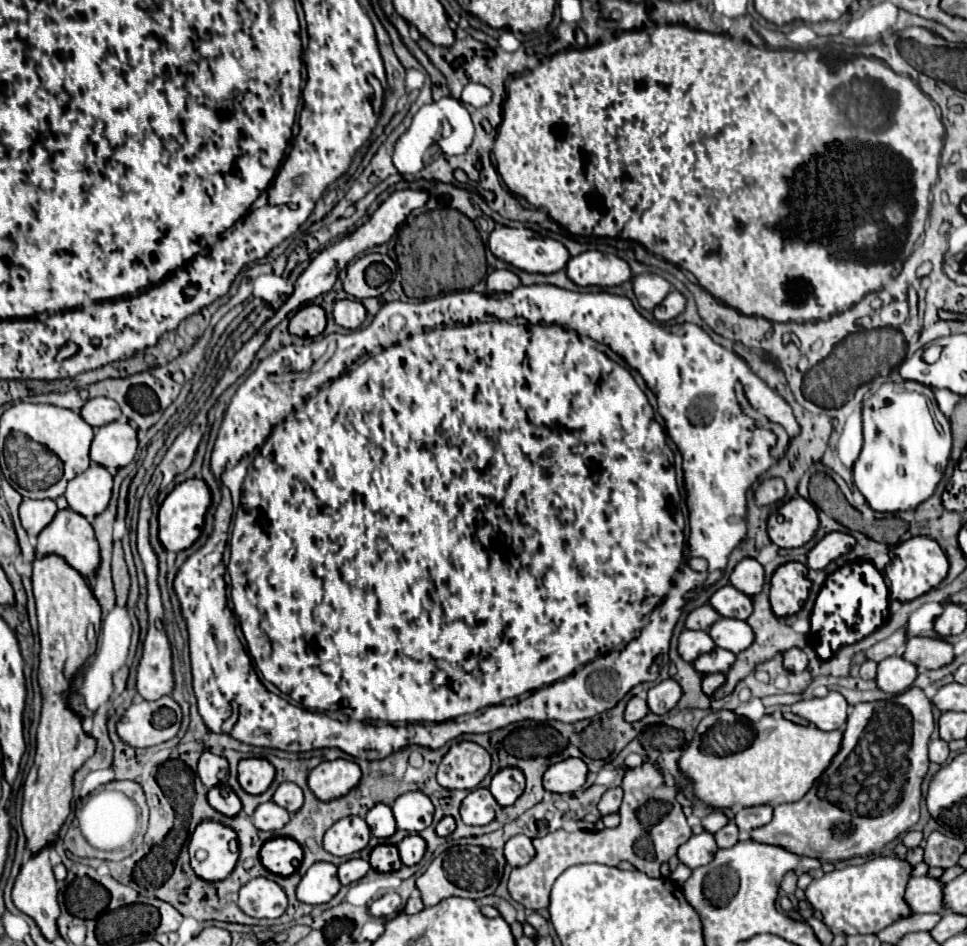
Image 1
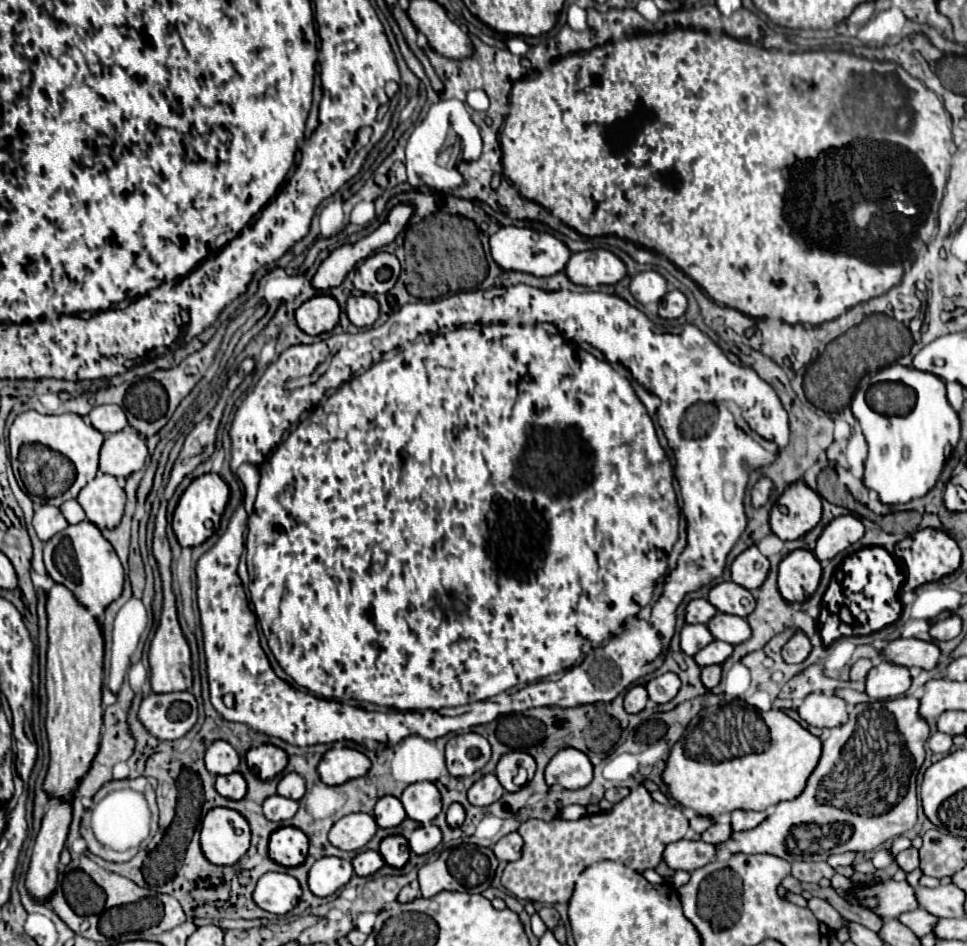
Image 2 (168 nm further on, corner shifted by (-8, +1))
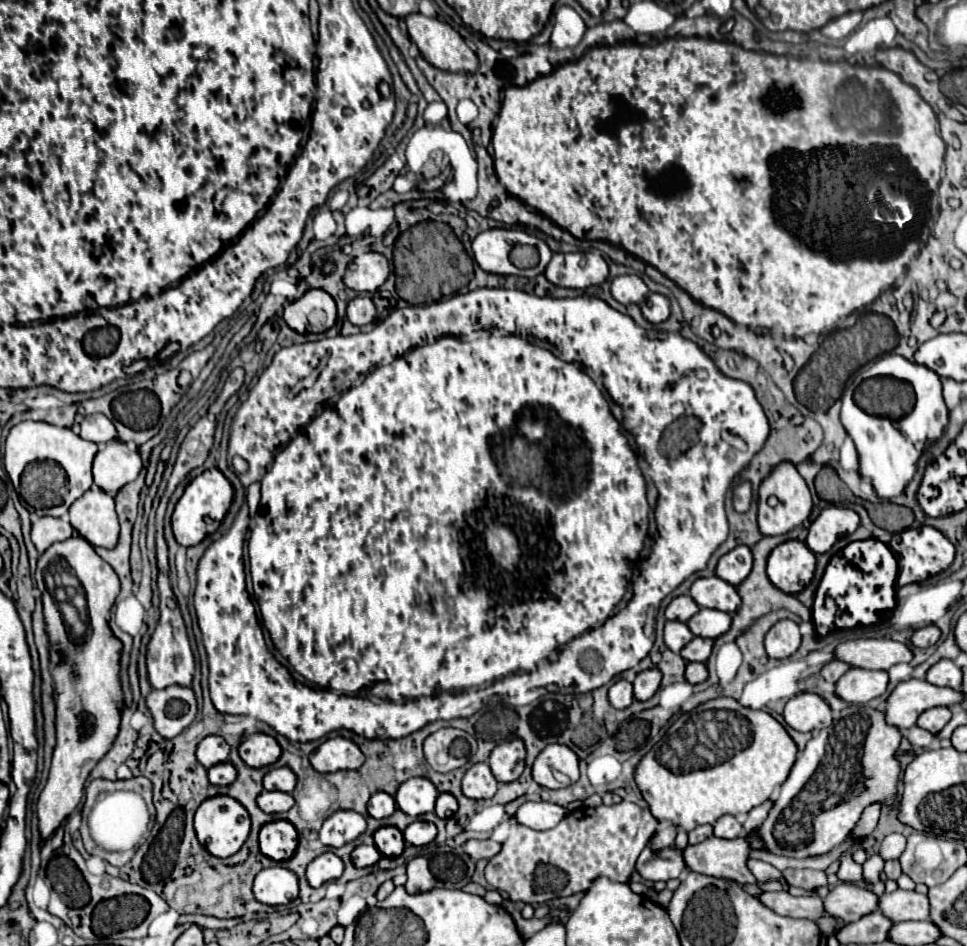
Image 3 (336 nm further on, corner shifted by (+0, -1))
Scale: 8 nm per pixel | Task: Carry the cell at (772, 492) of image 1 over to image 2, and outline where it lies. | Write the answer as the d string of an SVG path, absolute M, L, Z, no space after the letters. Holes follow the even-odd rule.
M760 477L758 483L752 487L752 507L758 509L758 507L766 505L770 493L772 493L772 481L766 477Z

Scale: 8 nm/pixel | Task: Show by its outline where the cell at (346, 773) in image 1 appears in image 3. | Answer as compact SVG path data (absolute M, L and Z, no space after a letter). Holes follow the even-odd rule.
M344 737L324 741L312 755L310 763L318 773L334 773L346 769L360 769L364 763L362 751Z

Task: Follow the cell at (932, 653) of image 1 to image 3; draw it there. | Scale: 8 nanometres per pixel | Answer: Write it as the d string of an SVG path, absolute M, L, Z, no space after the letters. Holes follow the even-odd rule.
M856 639L836 647L836 659L862 669L890 669L896 663L910 663L912 651L908 645L894 639Z

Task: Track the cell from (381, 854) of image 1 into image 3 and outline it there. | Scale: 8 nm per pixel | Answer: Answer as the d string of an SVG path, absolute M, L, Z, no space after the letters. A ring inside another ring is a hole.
M380 827L374 833L374 843L384 857L400 857L404 851L402 833L396 827Z

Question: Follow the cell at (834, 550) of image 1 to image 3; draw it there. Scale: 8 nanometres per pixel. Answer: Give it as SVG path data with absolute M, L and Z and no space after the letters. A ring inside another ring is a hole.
M828 507L824 509L816 521L812 521L806 545L812 553L826 553L840 537L852 535L860 523L860 517L846 507Z

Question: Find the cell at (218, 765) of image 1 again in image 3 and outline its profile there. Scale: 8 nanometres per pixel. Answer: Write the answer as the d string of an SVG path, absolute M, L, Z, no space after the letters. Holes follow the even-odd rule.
M210 735L210 737L204 737L196 749L196 759L206 767L214 767L218 763L224 763L228 761L228 755L230 755L230 745L218 737L218 735Z

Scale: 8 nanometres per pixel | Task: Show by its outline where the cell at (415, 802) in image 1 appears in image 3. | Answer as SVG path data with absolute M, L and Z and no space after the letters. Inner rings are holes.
M412 777L410 781L404 781L398 787L398 793L394 799L400 811L404 811L410 817L418 817L434 811L436 797L438 797L438 791L428 779Z

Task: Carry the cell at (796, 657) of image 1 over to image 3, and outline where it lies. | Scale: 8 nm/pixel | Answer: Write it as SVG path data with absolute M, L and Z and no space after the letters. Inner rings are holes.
M778 621L766 635L766 653L770 659L786 659L800 647L800 631L794 621Z

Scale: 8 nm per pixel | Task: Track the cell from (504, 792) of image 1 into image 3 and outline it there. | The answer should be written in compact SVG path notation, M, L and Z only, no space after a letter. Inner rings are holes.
M514 739L510 743L496 745L494 751L490 753L488 765L490 765L496 781L510 783L510 781L516 781L522 775L524 757L526 757L526 749L524 749L522 741Z

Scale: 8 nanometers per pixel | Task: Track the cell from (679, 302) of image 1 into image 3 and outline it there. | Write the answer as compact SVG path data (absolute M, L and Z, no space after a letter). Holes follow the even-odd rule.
M650 293L650 297L646 297L646 301L642 303L642 315L650 321L650 323L662 323L668 319L670 315L670 301L666 295L658 295L658 293Z

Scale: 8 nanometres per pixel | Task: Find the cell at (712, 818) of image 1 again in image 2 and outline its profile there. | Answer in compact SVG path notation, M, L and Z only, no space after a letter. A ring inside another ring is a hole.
M686 809L686 817L688 817L688 821L690 821L690 827L692 827L696 833L702 833L708 825L712 825L710 819L700 817L700 815L696 815L696 813L690 811L690 809Z

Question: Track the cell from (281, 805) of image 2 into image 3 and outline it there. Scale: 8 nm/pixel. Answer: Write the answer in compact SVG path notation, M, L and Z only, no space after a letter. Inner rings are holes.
M262 791L260 797L258 797L258 807L260 807L264 813L270 813L270 815L284 813L284 811L288 811L292 805L294 805L294 799L292 799L292 795L288 795L288 793Z

